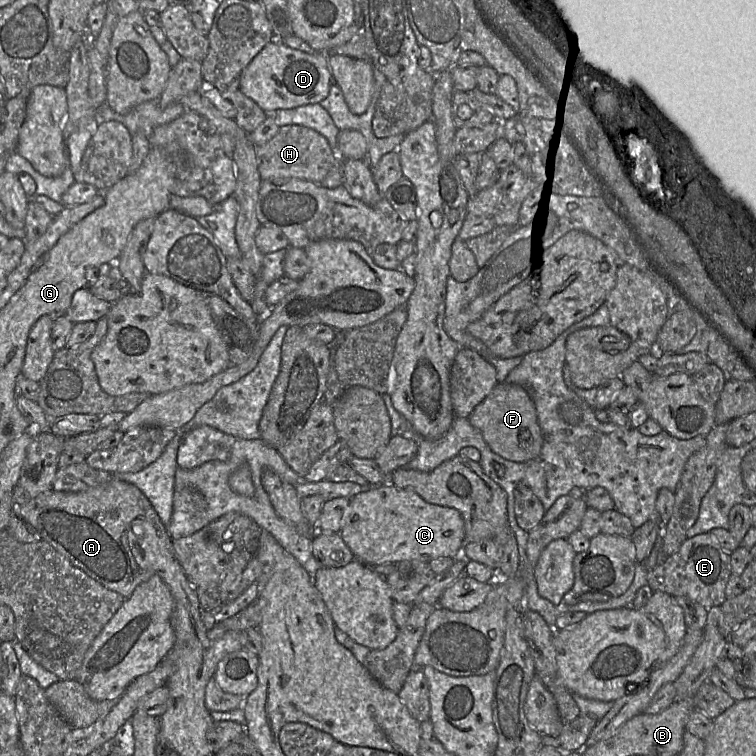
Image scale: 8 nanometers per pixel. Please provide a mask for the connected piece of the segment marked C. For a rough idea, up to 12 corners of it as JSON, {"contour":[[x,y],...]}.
{"contour":[[389,483],[350,499],[339,534],[370,567],[456,559],[457,510]]}

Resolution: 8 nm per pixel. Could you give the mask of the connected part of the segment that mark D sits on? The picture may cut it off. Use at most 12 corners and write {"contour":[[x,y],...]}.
{"contour":[[272,40],[240,88],[264,111],[324,100],[325,53]]}

